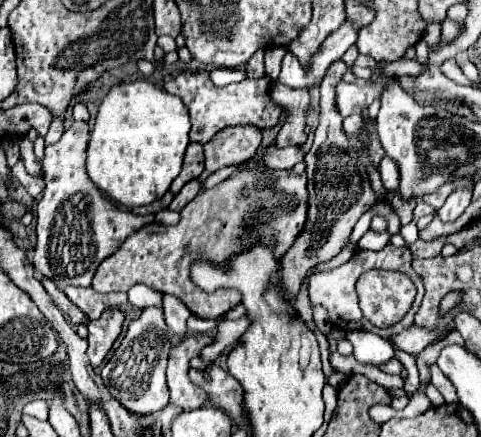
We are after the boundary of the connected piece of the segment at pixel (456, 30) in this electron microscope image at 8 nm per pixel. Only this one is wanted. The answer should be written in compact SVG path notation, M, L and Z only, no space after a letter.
M446 18L442 23L442 39L439 44L447 44L448 40L453 40L460 34L460 25L457 21Z

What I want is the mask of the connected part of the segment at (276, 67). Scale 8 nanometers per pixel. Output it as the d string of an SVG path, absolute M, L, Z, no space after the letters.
M279 46L277 48L267 48L267 52L265 52L265 74L267 74L267 78L271 78L271 80L279 78L283 56L285 56L283 48L279 48Z

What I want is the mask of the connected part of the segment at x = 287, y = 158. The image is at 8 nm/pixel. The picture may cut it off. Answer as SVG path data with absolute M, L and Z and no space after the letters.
M265 146L265 152L261 156L261 162L267 168L273 168L273 170L289 170L297 162L301 162L303 156L305 156L305 148L303 146L289 146L289 148Z

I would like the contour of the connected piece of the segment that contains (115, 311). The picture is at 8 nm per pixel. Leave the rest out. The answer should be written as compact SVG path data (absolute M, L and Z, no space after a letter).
M109 308L101 314L99 320L89 322L87 356L89 356L89 362L93 368L99 366L103 362L103 358L109 354L113 342L121 334L123 320L125 320L125 312L121 308Z

